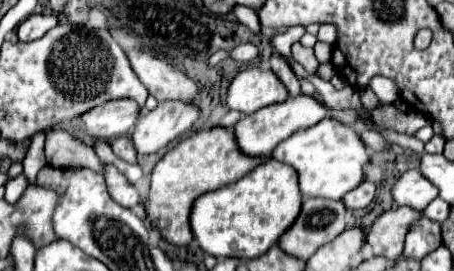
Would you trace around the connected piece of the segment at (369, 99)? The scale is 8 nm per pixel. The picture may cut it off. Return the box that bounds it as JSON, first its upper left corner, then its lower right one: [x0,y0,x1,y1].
[360,87,380,111]

